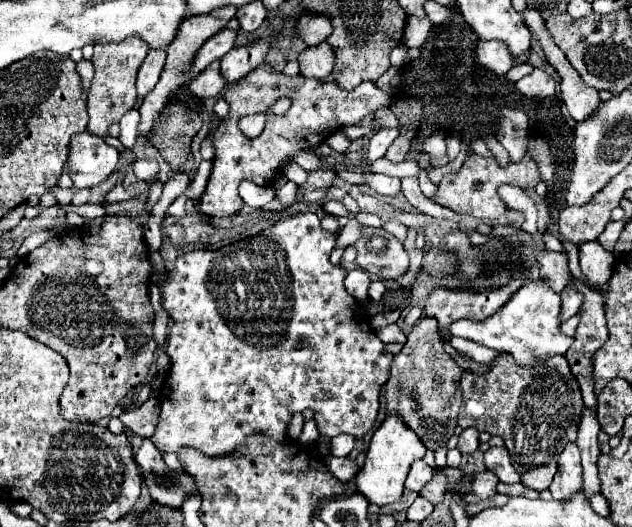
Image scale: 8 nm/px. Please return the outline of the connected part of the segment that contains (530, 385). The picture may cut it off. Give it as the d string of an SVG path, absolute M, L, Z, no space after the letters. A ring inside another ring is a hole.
M501 351L485 373L463 371L463 405L459 425L477 427L481 433L499 435L511 455L513 467L521 473L521 483L535 491L549 489L557 473L557 459L567 443L577 441L577 429L583 413L579 383L571 373L565 355L553 355L547 361L521 367L511 353Z

